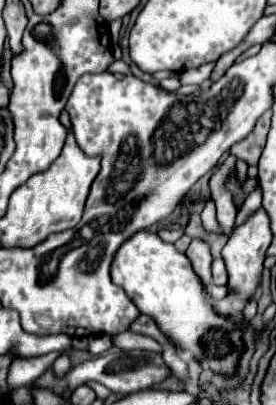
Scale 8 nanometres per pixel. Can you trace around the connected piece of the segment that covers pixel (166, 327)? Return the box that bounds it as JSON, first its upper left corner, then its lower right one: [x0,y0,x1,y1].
[111,231,235,357]

